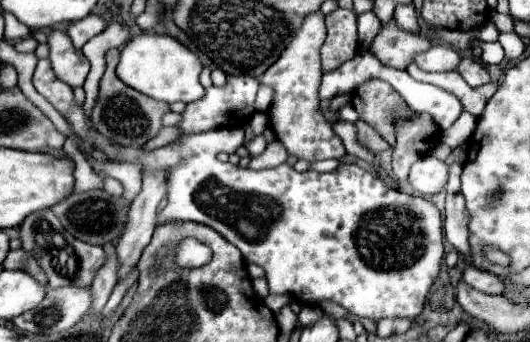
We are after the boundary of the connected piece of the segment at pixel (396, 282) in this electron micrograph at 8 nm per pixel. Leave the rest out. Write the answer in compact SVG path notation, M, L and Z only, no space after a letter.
M48 58L38 60L32 84L60 114L68 118L80 138L88 138L90 142L94 142L94 146L102 148L108 158L136 162L146 156L146 160L142 160L144 170L168 170L168 204L164 210L158 212L156 226L174 220L190 220L214 228L228 242L232 242L248 262L258 264L266 270L270 294L290 292L304 306L320 306L322 302L330 300L350 314L366 316L376 322L382 318L416 320L420 316L426 296L434 280L438 278L440 260L444 254L440 212L430 200L392 190L378 176L356 164L340 164L334 172L320 174L314 170L296 172L288 164L256 172L250 168L242 170L234 164L220 162L217 158L220 151L233 154L244 143L245 131L241 126L184 136L174 146L156 148L148 154L134 148L122 148L108 142L102 134L90 132L86 128L86 116L82 108L74 104L72 88L56 78Z

